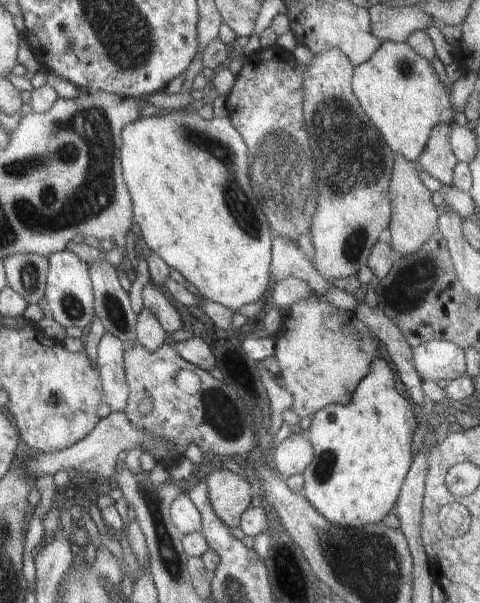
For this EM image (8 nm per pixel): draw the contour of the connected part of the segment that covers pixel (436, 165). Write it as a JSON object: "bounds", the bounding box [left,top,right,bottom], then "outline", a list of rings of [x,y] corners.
{"bounds":[417,122,459,185],"outline":[[[452,122],[437,123],[430,132],[428,143],[417,162],[423,171],[439,179],[443,185],[451,185],[454,168],[459,161],[450,143]]]}

